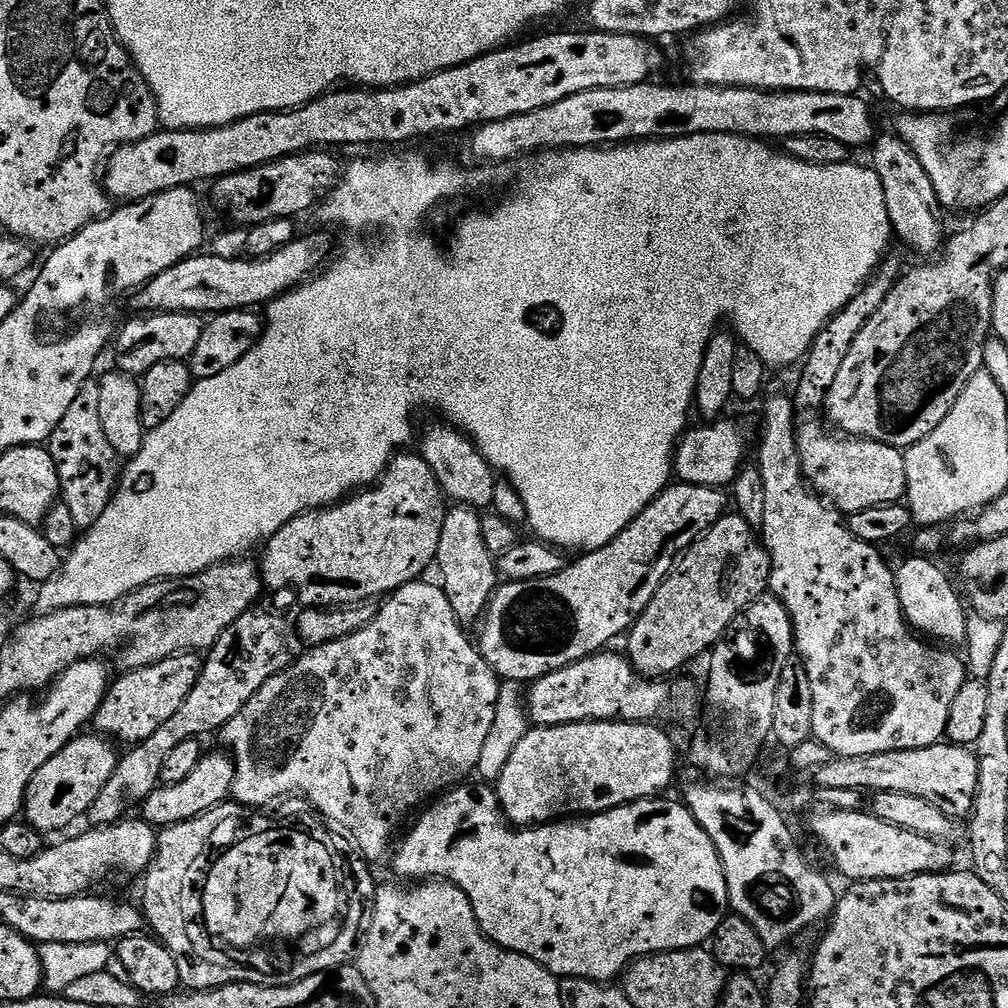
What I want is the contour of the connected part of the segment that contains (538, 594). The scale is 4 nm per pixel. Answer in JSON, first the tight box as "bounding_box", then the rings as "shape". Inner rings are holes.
{"bounding_box":[478,486,710,682],"shape":[[[669,486],[663,492],[658,494],[658,498],[654,498],[654,502],[650,502],[650,506],[646,506],[646,510],[642,510],[642,514],[638,514],[638,518],[634,518],[634,522],[630,522],[630,526],[626,526],[626,530],[622,530],[622,534],[618,534],[606,546],[596,549],[594,552],[585,552],[579,557],[577,564],[569,563],[562,571],[553,576],[546,578],[538,578],[537,580],[514,580],[504,582],[497,587],[492,600],[488,603],[488,610],[482,620],[482,627],[479,629],[480,640],[478,636],[478,647],[481,654],[486,658],[486,662],[500,677],[501,681],[514,680],[517,682],[535,682],[541,680],[546,674],[550,674],[554,670],[562,670],[566,666],[576,664],[580,660],[584,660],[588,656],[595,656],[597,652],[607,649],[608,644],[615,636],[623,637],[625,633],[635,624],[637,618],[646,610],[646,606],[650,606],[650,598],[654,598],[654,594],[658,590],[658,586],[662,586],[662,582],[670,574],[673,564],[676,563],[677,556],[681,551],[693,544],[697,536],[704,535],[708,531],[710,524],[708,516],[704,512],[696,512],[696,508],[692,504],[676,504],[675,487]]]}

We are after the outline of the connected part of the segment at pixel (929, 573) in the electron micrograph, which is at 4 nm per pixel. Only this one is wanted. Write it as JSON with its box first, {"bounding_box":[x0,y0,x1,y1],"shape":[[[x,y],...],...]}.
{"bounding_box":[895,554,969,646],"shape":[[[920,554],[913,557],[913,560],[906,561],[901,568],[895,569],[896,589],[904,617],[917,633],[933,641],[943,642],[948,646],[963,645],[968,638],[969,613],[957,585],[948,581],[947,574],[932,561],[935,559],[925,558]]]}

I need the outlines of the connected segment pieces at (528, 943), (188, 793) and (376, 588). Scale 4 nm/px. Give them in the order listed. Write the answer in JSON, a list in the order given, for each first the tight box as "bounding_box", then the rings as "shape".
[{"bounding_box":[391,786,729,982],"shape":[[[461,786],[443,793],[415,817],[416,825],[414,820],[411,827],[403,833],[404,841],[402,836],[399,843],[395,845],[394,855],[391,857],[392,868],[404,879],[401,880],[404,882],[427,882],[438,879],[458,886],[464,891],[466,898],[470,898],[470,906],[474,906],[478,926],[489,940],[493,940],[506,950],[517,952],[526,958],[534,958],[534,962],[541,964],[557,978],[573,976],[597,982],[615,981],[612,979],[616,975],[617,979],[633,960],[641,956],[654,956],[657,952],[681,952],[684,948],[701,947],[705,942],[711,941],[720,923],[724,921],[725,916],[729,915],[728,887],[722,870],[722,862],[718,858],[718,850],[714,842],[710,842],[710,834],[706,834],[706,830],[702,830],[702,826],[698,826],[698,822],[692,817],[692,811],[688,805],[679,799],[676,799],[677,801],[664,800],[665,798],[636,800],[633,804],[611,808],[608,812],[584,814],[579,818],[564,818],[559,822],[517,830],[510,826],[508,819],[504,817],[500,800],[491,787],[468,787]]]},{"bounding_box":[142,751,236,830],"shape":[[[209,751],[198,762],[198,767],[188,775],[183,782],[177,784],[160,784],[146,797],[142,805],[142,819],[153,828],[163,830],[190,822],[202,814],[209,812],[211,808],[219,808],[232,795],[232,783],[236,773],[236,763],[227,751]]]},{"bounding_box":[260,454,446,610],"shape":[[[420,454],[404,455],[393,456],[375,484],[339,504],[303,512],[271,536],[260,560],[265,589],[297,588],[304,608],[327,610],[364,606],[421,579],[438,554],[446,492]]]}]

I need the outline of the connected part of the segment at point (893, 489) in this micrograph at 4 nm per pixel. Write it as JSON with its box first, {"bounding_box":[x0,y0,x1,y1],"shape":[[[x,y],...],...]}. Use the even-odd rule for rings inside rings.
{"bounding_box":[796,424,908,514],"shape":[[[816,424],[809,428],[801,427],[798,432],[796,449],[802,474],[817,496],[827,500],[841,514],[870,510],[870,506],[899,504],[905,499],[908,487],[906,462],[901,449],[878,441],[833,435],[823,432]]]}

